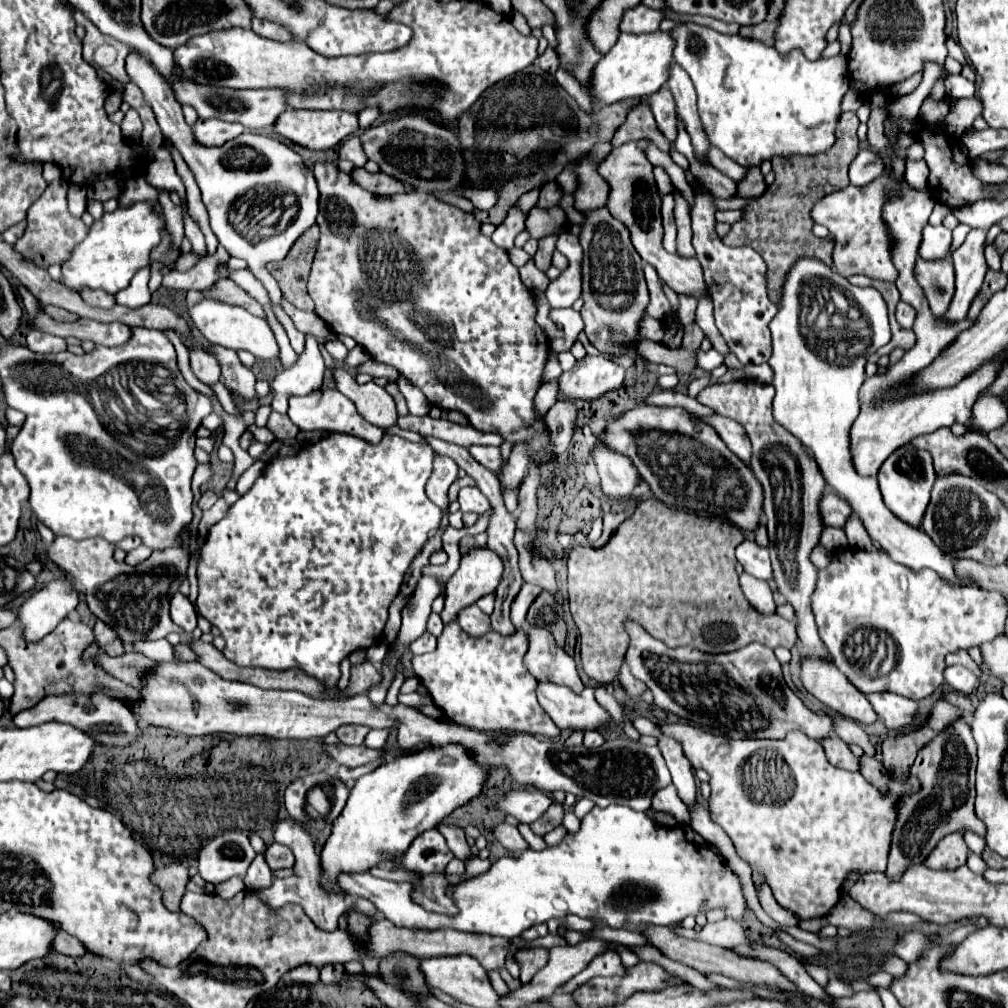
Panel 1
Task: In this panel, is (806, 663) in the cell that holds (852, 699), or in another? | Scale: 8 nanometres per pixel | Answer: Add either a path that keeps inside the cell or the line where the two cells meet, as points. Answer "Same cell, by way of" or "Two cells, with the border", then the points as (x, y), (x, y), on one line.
Same cell, by way of (833, 683)

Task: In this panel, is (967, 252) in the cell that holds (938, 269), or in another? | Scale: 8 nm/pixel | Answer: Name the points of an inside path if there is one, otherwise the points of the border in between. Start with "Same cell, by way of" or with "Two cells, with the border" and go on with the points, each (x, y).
Two cells, with the border (940, 317), (947, 311), (947, 308), (949, 307), (949, 304), (951, 303), (951, 300), (953, 299), (955, 293), (954, 266), (952, 260), (949, 258)

